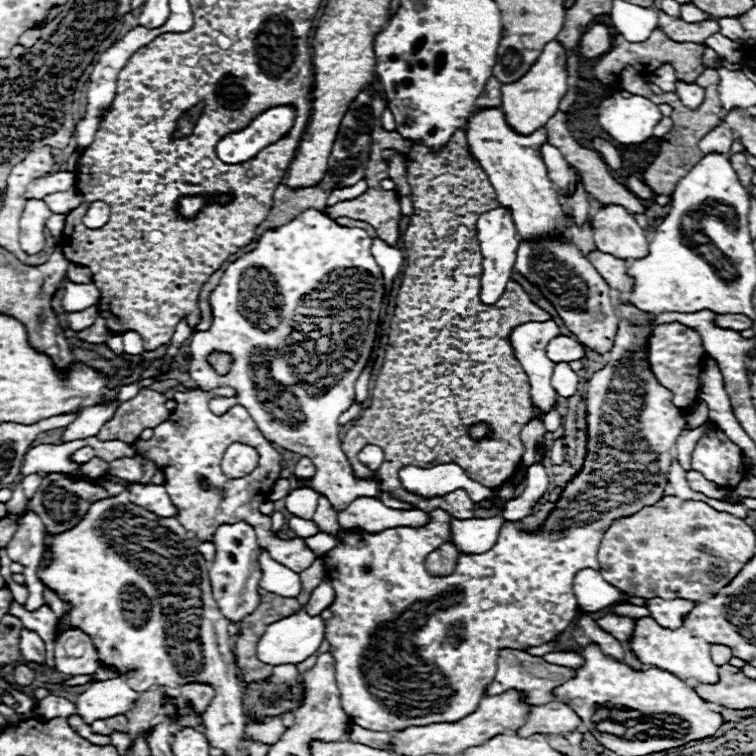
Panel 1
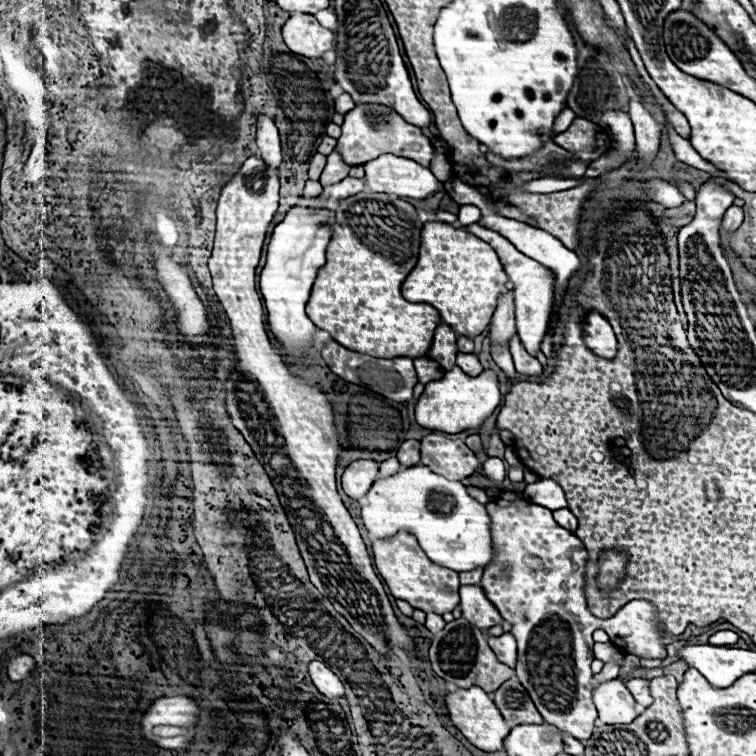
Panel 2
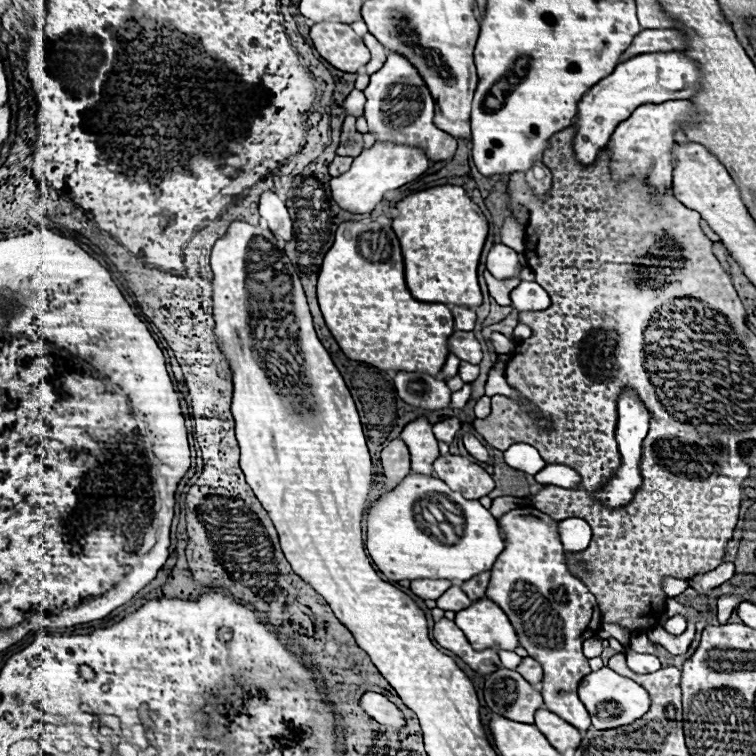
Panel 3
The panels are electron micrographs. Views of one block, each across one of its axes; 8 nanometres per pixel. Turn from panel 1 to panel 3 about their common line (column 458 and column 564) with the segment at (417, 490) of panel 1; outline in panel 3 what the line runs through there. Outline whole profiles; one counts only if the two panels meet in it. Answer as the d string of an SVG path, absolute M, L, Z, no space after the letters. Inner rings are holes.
M551 464L546 465L546 468L544 468L540 474L536 474L534 478L536 478L536 482L540 482L540 484L544 484L544 486L550 486L550 484L552 484L552 486L570 490L568 484L570 484L572 472L574 472L574 470L570 470L570 468L566 468L566 466Z

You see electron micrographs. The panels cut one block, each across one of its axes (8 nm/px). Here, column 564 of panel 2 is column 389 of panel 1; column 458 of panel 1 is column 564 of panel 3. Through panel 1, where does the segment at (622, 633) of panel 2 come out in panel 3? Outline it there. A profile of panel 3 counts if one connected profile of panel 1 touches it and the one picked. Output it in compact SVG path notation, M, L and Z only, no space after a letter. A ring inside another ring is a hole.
M530 506L508 512L500 518L500 526L506 532L508 546L492 568L486 598L494 600L508 614L520 646L542 664L542 696L546 708L574 724L580 732L586 732L590 728L590 716L580 702L576 688L580 680L592 672L588 658L582 654L582 642L592 638L600 624L596 598L582 580L570 574L556 532L556 520Z

